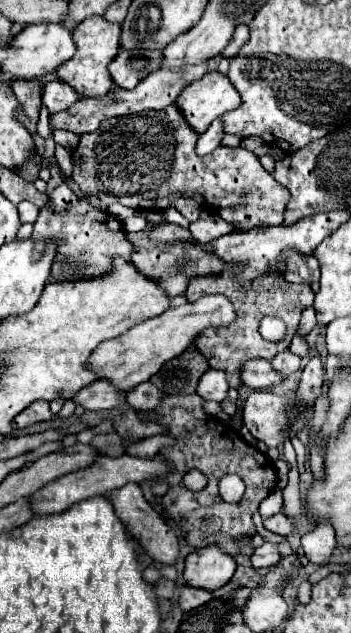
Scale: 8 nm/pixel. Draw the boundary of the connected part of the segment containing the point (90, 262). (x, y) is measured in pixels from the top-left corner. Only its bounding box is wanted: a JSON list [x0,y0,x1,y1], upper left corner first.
[31,201,131,279]

